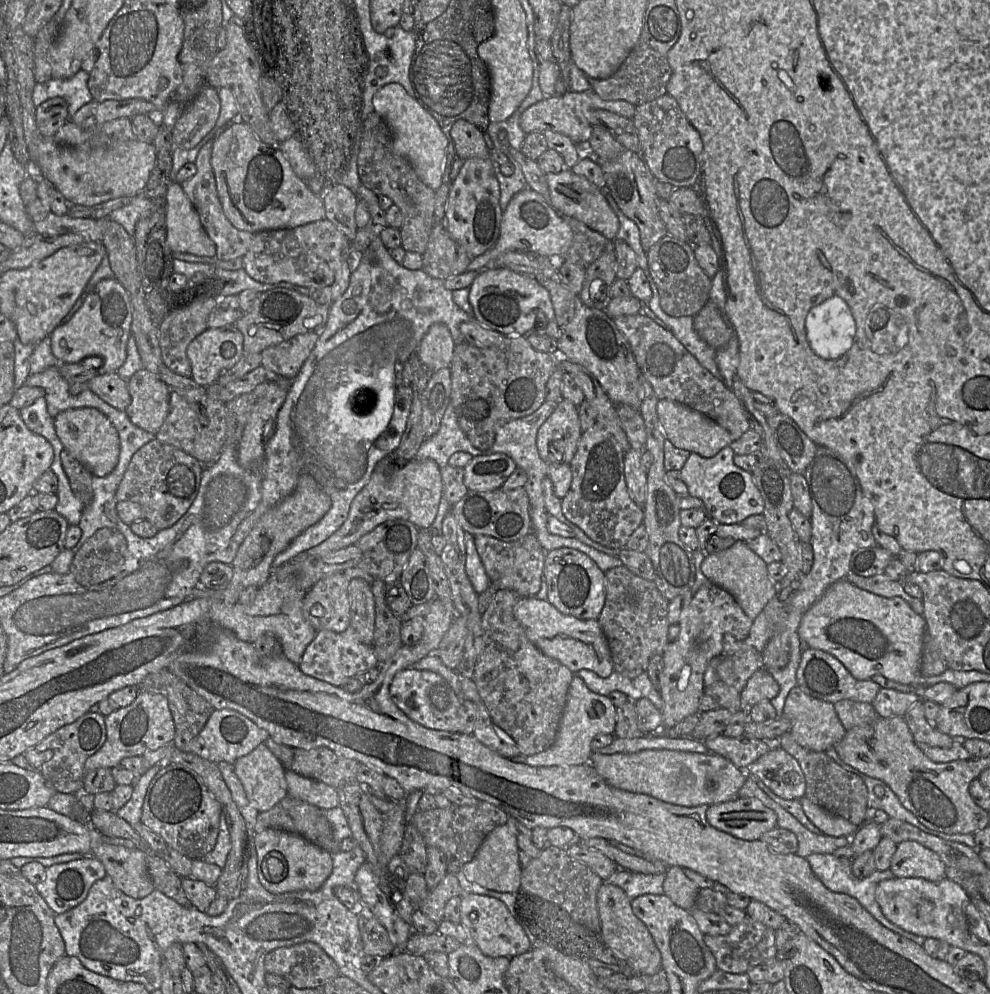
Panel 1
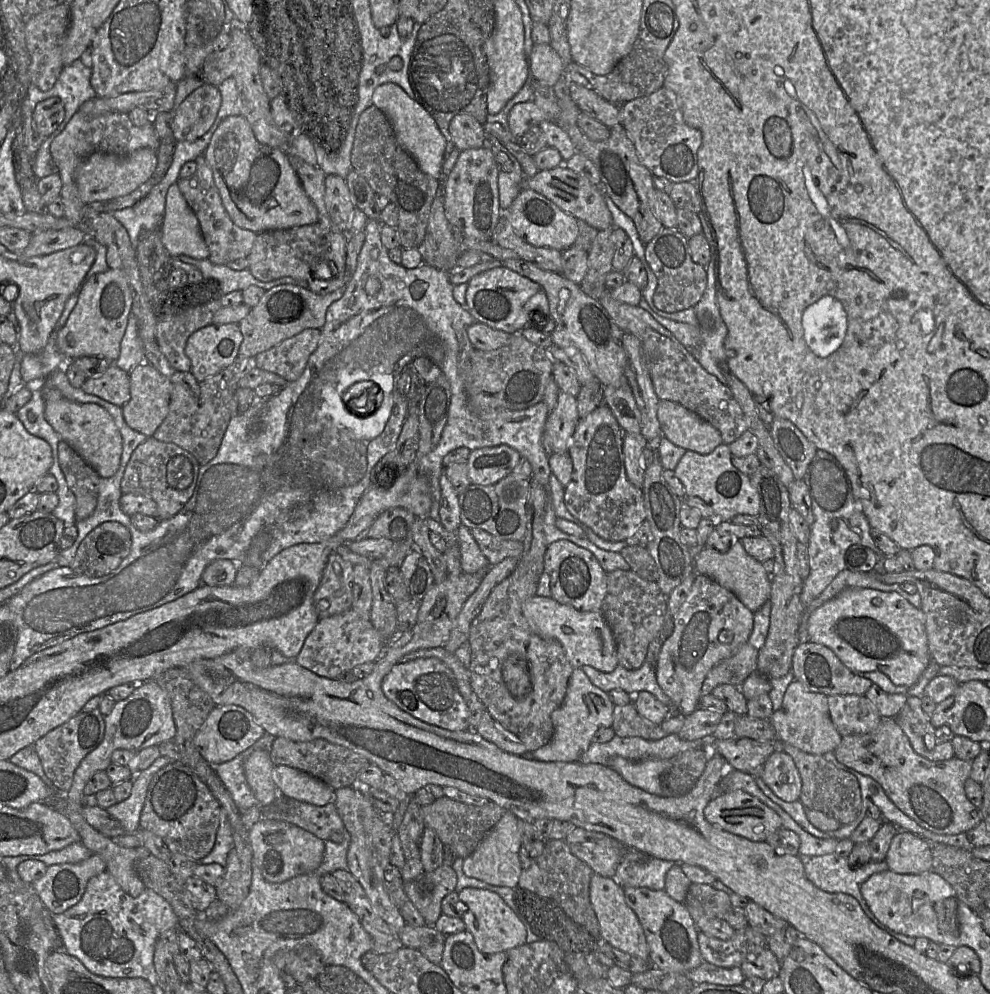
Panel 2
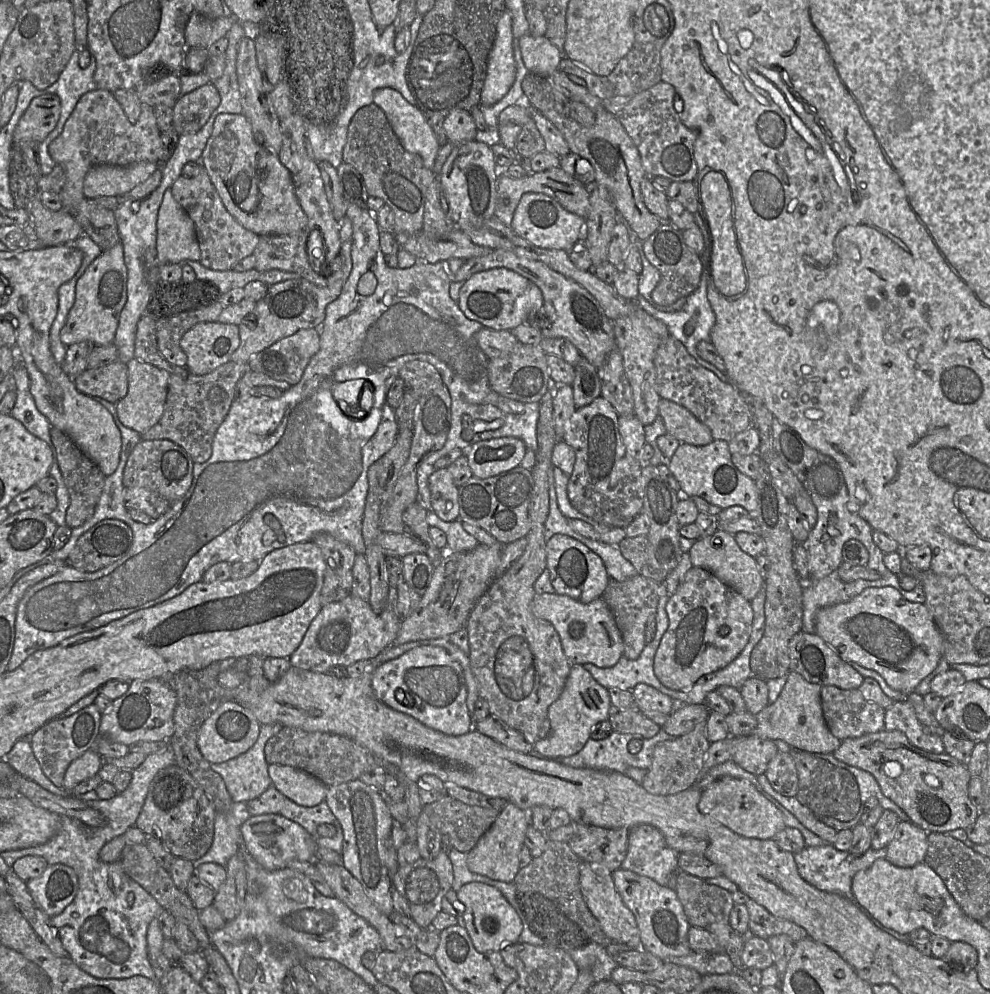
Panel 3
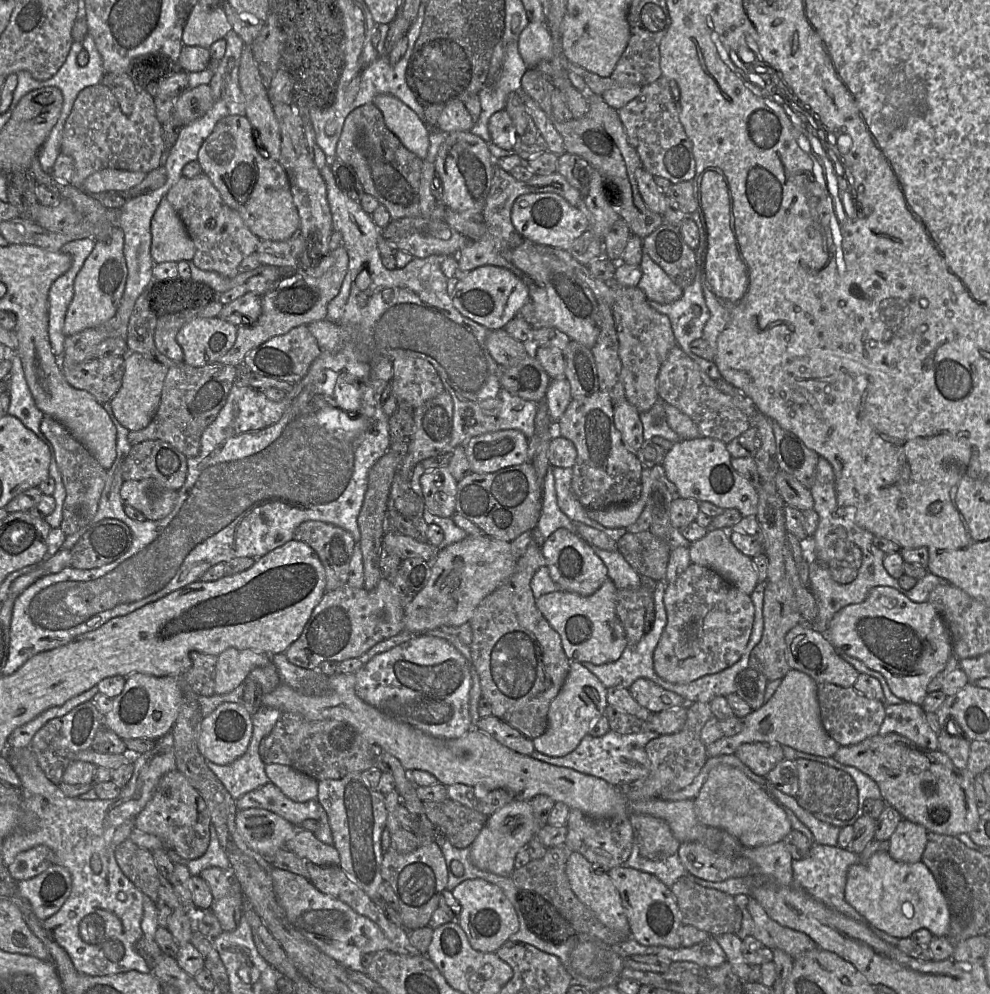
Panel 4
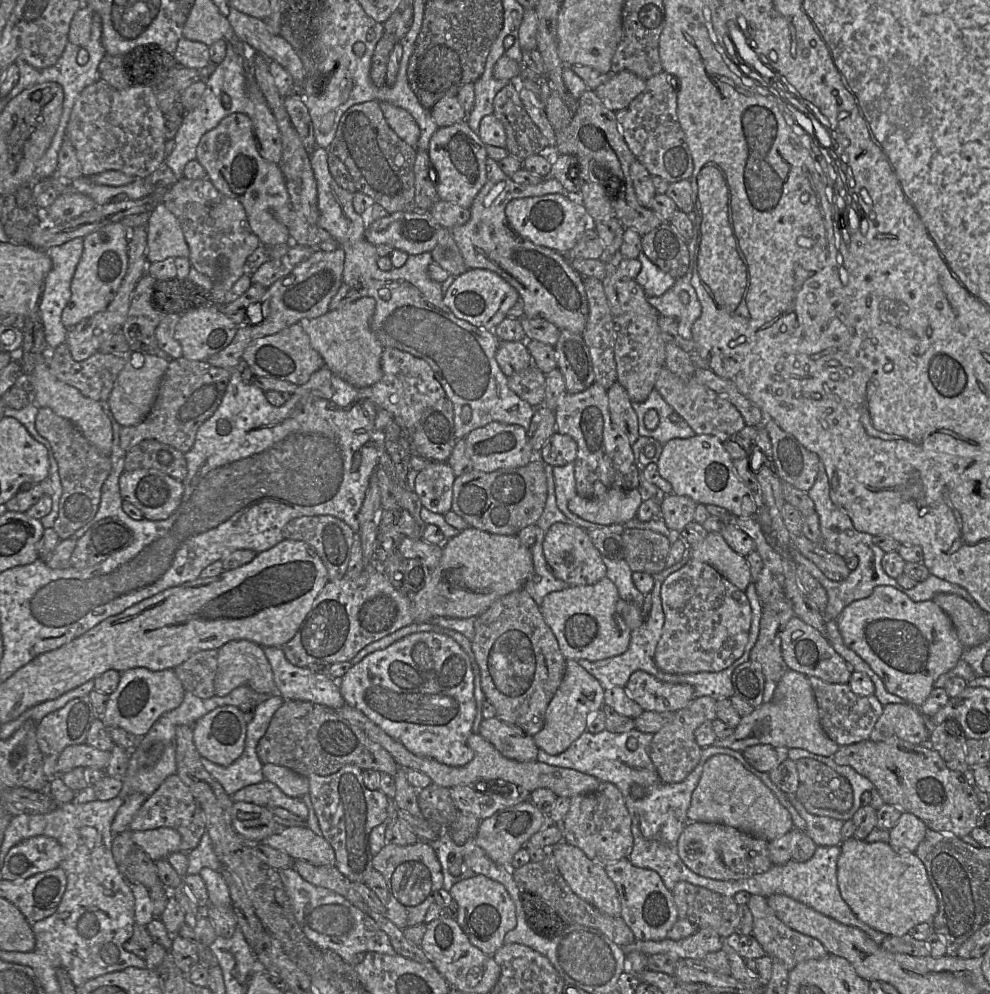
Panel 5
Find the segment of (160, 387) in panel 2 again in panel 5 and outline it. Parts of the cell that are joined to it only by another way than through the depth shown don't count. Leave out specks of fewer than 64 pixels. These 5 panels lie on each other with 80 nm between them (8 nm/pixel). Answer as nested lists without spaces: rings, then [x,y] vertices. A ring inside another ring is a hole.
[[[128,351],[123,357],[125,365],[115,381],[107,403],[117,423],[127,427],[140,424],[150,412],[169,362],[158,356],[133,351]]]

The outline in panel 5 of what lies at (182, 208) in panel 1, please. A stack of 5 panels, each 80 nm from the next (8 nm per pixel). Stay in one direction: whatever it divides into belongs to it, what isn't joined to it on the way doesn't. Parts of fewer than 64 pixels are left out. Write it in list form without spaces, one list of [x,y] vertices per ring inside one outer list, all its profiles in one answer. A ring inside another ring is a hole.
[[[163,202],[158,203],[150,212],[146,232],[147,265],[166,258],[188,258],[190,251],[181,226]]]

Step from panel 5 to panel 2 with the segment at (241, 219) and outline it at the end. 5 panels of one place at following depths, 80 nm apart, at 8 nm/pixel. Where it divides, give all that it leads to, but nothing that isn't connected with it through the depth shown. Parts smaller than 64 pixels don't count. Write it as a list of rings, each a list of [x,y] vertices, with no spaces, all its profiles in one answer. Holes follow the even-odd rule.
[[[204,154],[199,155],[195,162],[197,164],[196,172],[188,178],[179,178],[176,183],[198,219],[202,236],[209,249],[208,259],[216,265],[227,265],[236,259],[246,258],[255,242],[257,233],[240,228],[231,220],[222,204]]]

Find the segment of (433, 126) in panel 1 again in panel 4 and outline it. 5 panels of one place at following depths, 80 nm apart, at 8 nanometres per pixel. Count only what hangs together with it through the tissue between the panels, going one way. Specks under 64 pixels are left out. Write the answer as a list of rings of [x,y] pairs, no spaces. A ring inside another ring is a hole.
[[[378,94],[372,101],[382,112],[387,127],[402,144],[424,160],[429,149],[429,127],[397,97]]]

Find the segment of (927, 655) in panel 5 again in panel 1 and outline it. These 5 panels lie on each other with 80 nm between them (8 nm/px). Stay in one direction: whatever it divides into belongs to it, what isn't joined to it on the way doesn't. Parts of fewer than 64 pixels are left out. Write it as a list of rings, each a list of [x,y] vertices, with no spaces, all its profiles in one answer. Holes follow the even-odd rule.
[[[845,579],[830,585],[803,615],[798,636],[805,647],[825,651],[837,658],[857,680],[871,680],[874,675],[911,685],[920,674],[925,641],[925,619],[900,597],[885,598],[857,588]]]

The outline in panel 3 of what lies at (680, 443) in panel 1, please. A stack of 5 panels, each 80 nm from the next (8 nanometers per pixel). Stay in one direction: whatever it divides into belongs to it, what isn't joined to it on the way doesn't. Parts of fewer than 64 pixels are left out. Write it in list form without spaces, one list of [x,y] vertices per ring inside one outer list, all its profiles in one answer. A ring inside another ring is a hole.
[[[661,398],[658,409],[667,434],[680,443],[703,446],[714,440],[710,429],[683,406]]]

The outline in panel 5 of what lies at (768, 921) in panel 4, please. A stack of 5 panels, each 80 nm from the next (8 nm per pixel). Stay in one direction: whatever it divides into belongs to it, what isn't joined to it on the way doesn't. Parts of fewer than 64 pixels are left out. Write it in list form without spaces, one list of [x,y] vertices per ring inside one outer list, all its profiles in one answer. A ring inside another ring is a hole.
[[[752,894],[746,905],[753,918],[752,936],[758,941],[767,956],[781,962],[789,971],[802,961],[820,959],[828,955],[818,940],[792,930],[779,920],[769,907],[766,897]]]

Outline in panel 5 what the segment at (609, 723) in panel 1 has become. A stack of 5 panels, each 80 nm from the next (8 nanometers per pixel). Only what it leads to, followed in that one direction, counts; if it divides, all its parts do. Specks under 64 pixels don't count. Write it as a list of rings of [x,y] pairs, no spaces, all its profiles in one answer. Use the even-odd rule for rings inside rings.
[[[566,660],[560,686],[548,704],[544,727],[533,736],[536,746],[550,755],[564,752],[584,731],[590,718],[604,705],[604,691],[599,681],[576,660]]]

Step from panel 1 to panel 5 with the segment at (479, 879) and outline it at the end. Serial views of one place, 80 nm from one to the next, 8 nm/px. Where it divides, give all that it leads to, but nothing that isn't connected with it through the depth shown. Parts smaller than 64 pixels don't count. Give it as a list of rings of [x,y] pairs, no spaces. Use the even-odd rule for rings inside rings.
[[[526,800],[481,820],[476,834],[476,844],[493,862],[510,867],[515,853],[525,847],[530,837],[548,823],[548,816],[544,815],[530,800]]]

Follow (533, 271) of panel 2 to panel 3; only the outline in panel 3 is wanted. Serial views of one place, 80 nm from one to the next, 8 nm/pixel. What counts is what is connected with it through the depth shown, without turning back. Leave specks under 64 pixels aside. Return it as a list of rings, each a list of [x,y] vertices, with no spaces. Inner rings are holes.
[[[493,249],[488,255],[481,257],[474,257],[465,260],[463,265],[455,274],[449,274],[451,281],[466,281],[473,274],[486,271],[493,268],[504,267],[517,272],[525,278],[536,284],[543,295],[543,310],[546,318],[550,322],[549,327],[535,327],[536,330],[541,331],[543,337],[547,338],[565,338],[569,340],[593,366],[597,369],[604,363],[608,354],[616,347],[614,324],[605,314],[598,301],[580,284],[572,279],[556,272],[545,263],[521,257],[515,253],[503,249]]]

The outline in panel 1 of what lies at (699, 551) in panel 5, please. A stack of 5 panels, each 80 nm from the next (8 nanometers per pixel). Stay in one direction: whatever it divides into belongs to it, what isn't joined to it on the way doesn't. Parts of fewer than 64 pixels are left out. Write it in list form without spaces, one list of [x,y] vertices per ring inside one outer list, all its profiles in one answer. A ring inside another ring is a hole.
[[[737,541],[724,551],[707,554],[700,570],[710,582],[730,593],[751,620],[777,595],[777,584],[770,580],[767,564],[744,541]]]

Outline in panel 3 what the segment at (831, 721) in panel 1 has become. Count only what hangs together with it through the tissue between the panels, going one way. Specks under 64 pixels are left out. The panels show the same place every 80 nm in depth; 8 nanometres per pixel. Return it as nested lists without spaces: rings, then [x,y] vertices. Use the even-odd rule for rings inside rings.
[[[790,671],[778,699],[767,705],[757,715],[757,727],[753,735],[770,740],[782,740],[792,749],[809,753],[833,753],[841,744],[826,725],[822,705],[822,686],[808,682],[795,671]]]

